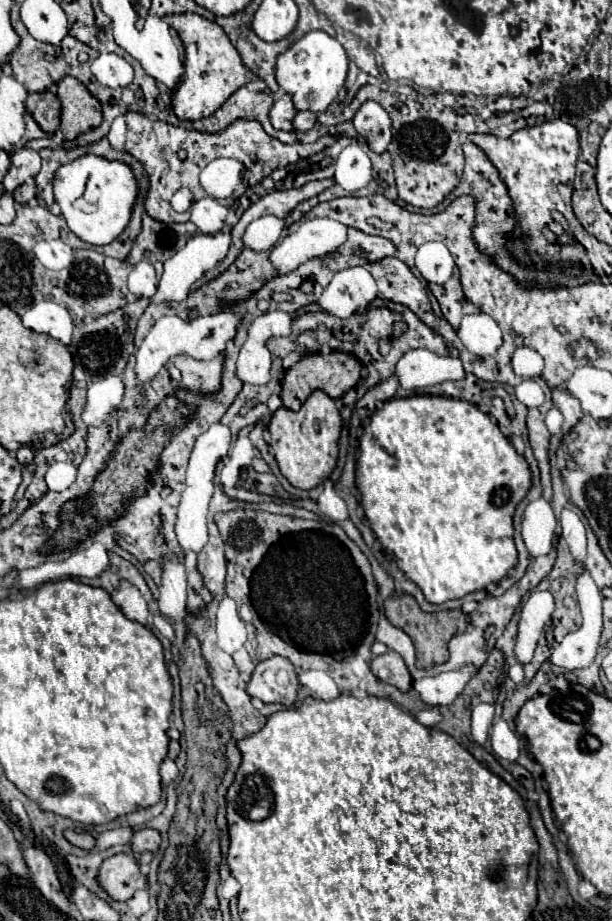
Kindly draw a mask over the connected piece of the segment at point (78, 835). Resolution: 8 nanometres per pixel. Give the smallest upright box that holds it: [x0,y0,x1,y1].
[63,830,95,850]

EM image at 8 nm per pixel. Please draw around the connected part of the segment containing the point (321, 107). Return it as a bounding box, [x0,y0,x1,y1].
[275,30,347,112]

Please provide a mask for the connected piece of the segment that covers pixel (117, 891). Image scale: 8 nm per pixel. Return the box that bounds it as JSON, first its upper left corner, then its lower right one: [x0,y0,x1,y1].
[97,854,147,902]

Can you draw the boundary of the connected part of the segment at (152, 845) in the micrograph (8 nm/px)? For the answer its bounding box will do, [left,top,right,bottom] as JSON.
[131,830,161,854]

